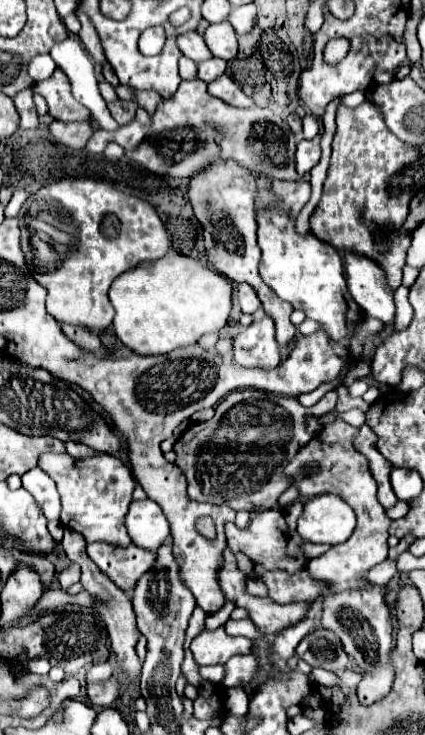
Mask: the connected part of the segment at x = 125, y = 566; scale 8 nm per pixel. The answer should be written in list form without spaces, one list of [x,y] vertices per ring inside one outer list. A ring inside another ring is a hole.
[[[108,542],[88,544],[88,556],[122,590],[134,588],[138,578],[146,574],[156,560],[154,552],[142,550],[134,544],[122,548],[122,546],[108,546]]]

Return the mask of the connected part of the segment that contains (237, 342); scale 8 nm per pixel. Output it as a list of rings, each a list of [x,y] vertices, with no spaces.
[[[270,316],[254,320],[234,338],[234,360],[248,368],[276,368],[280,364],[280,346]]]

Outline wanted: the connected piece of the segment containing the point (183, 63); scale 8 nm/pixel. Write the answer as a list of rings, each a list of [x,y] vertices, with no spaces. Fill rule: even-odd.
[[[186,56],[180,58],[180,76],[182,76],[182,80],[194,80],[196,78],[196,64]]]

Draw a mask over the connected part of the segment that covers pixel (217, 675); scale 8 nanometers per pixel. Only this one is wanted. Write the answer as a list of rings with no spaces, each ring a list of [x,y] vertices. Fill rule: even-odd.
[[[200,666],[200,676],[210,682],[220,682],[224,676],[224,666]]]

